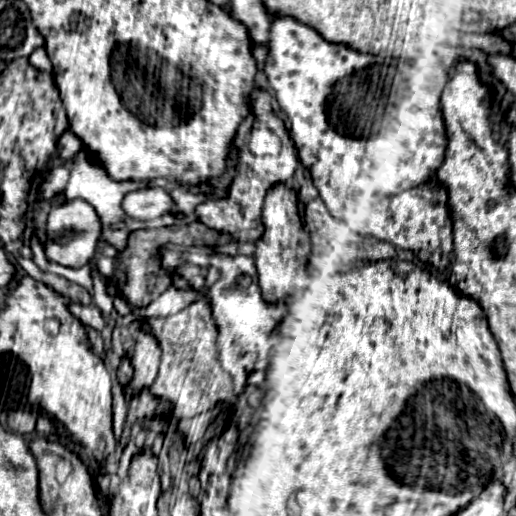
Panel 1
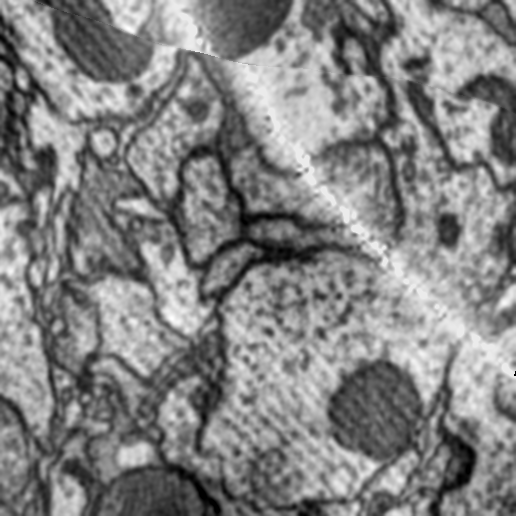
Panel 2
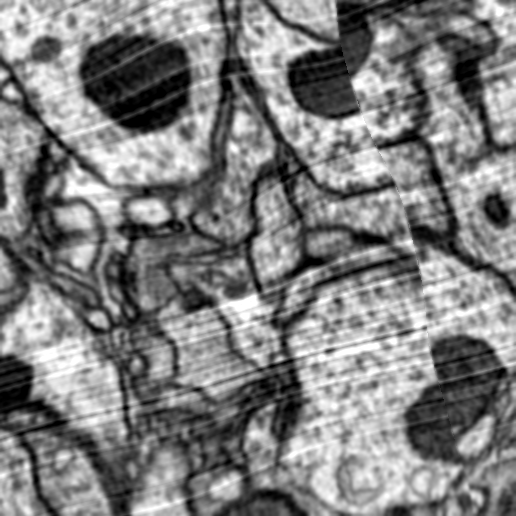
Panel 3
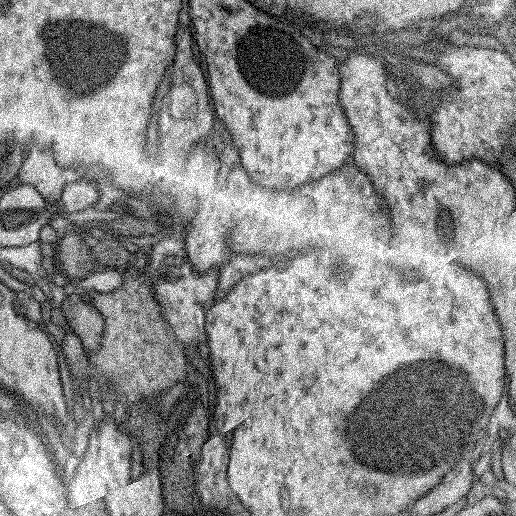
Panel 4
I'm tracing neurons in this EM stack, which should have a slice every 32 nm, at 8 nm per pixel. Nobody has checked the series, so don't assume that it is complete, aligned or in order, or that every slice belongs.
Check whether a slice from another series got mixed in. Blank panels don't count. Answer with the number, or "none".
none

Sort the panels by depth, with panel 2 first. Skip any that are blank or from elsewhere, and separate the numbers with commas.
2, 3, 1, 4

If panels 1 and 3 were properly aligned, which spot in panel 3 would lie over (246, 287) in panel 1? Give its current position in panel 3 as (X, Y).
(245, 283)

